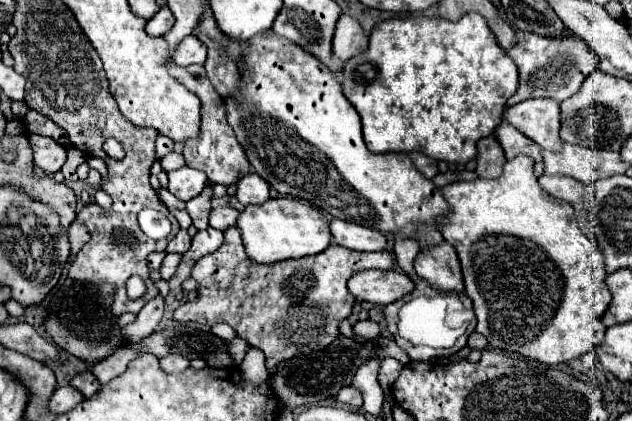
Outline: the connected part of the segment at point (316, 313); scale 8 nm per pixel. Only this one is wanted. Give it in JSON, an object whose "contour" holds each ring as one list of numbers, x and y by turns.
{"contour":[[237,228,225,230,225,242,219,250,213,254,207,254,205,258,197,260,191,278,197,282,197,298,193,302,181,304,173,318,177,322,197,322,215,326,219,322,229,324,235,334,243,340,247,340,249,346,259,348,267,358,267,370,269,374,277,372,277,366,283,360,291,360,301,354,311,354,317,350,327,348,341,332,339,322,349,318,355,300,351,300,351,292,347,290,347,280,361,272,361,270,391,270,393,256,387,250,381,252,353,252,345,246,331,244,325,252,317,256,303,256,297,260,281,260,277,264,257,264,243,254,243,238]]}

